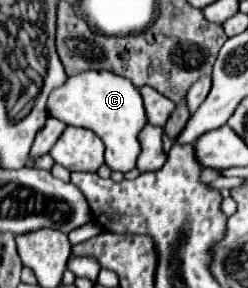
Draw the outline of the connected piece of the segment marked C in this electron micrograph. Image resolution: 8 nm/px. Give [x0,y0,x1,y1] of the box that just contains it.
[46,71,146,171]

